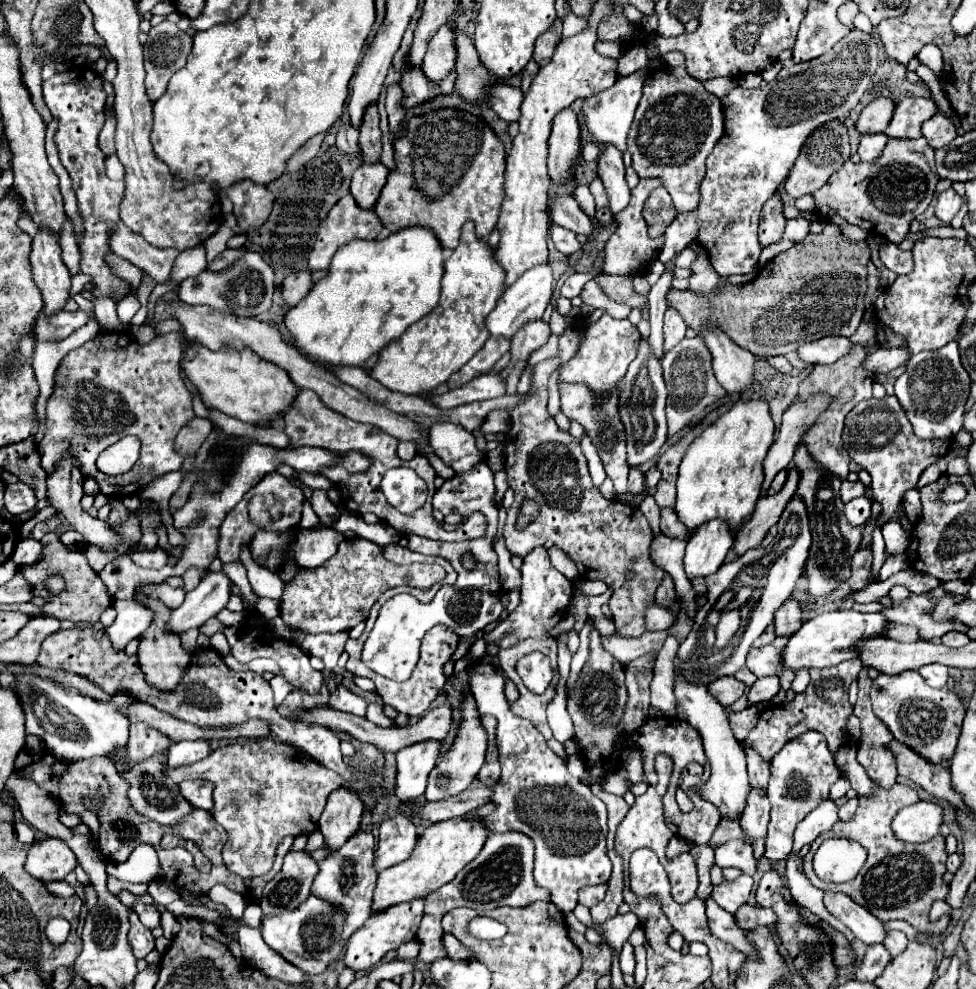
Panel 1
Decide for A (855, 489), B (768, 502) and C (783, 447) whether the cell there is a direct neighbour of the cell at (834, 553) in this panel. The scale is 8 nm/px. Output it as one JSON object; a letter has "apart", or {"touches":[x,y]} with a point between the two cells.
{"A":{"touches":[839,493]},"B":{"touches":[799,478]},"C":{"touches":[795,449]}}

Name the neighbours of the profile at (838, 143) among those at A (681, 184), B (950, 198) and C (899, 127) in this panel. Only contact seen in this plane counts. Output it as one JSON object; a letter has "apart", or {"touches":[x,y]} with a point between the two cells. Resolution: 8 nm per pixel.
{"A":"apart","B":"apart","C":"apart"}

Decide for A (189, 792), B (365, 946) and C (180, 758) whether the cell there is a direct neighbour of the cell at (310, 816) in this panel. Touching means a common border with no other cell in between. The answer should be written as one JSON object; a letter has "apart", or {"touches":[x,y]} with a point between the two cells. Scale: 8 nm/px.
{"A":{"touches":[203,779]},"B":"apart","C":{"touches":[189,764]}}

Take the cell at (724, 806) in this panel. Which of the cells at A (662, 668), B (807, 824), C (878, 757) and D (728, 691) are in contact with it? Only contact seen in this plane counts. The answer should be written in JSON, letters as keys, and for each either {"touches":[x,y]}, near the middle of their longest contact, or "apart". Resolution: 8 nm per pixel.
{"A":{"touches":[673,684]},"B":"apart","C":"apart","D":{"touches":[715,697]}}

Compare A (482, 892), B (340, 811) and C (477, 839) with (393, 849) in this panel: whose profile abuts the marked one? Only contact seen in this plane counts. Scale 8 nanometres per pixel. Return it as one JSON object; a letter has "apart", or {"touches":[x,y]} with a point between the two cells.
{"A":"apart","B":"apart","C":{"touches":[404,859]}}

